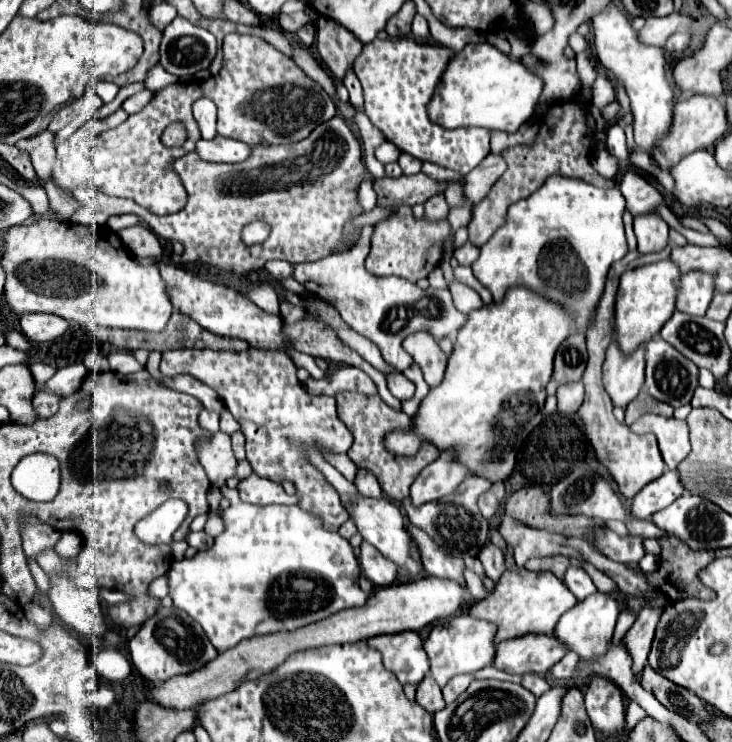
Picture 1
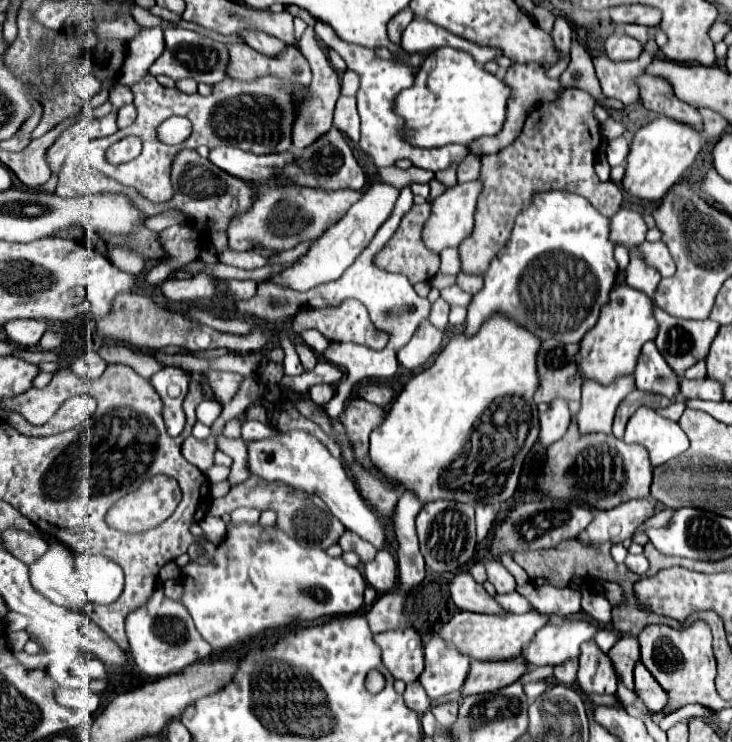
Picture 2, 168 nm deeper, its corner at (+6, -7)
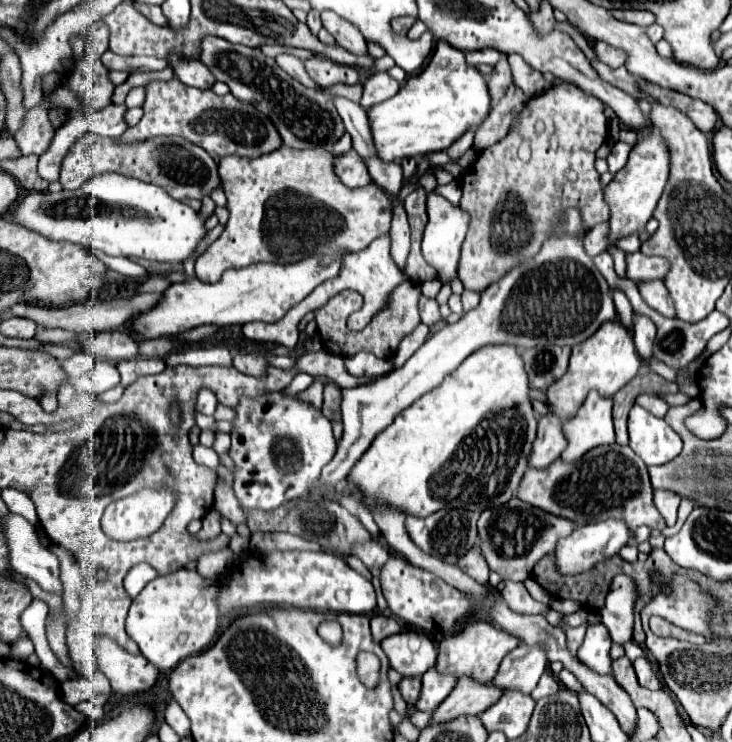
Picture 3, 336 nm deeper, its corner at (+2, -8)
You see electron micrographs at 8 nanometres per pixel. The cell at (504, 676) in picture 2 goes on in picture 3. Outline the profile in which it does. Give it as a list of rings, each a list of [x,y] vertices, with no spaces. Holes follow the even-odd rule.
[[[461,678],[451,694],[433,710],[431,724],[445,724],[459,716],[479,716],[493,706],[501,694],[503,690],[497,690],[491,684],[479,684],[469,682],[469,678]]]

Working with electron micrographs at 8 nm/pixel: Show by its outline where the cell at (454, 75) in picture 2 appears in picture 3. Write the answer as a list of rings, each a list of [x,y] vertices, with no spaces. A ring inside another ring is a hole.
[[[437,40],[431,62],[417,76],[411,76],[395,96],[371,106],[369,124],[375,154],[383,162],[399,162],[403,158],[425,156],[447,150],[467,128],[487,118],[491,98],[487,82],[477,68],[467,66],[461,50]]]

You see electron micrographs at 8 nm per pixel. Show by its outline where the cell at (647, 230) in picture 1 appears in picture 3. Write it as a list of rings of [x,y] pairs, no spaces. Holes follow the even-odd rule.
[[[649,280],[649,282],[641,282],[639,284],[639,294],[645,300],[645,304],[653,310],[657,310],[659,314],[673,318],[675,316],[675,306],[673,300],[669,296],[669,292],[665,290],[665,284],[661,280]]]

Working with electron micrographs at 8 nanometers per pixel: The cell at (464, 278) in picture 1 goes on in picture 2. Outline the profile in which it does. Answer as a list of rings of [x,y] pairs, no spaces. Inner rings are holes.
[[[451,285],[447,289],[441,289],[441,297],[449,305],[463,305],[463,307],[467,307],[471,303],[471,299],[473,299],[473,295],[467,293],[467,291],[463,291],[459,285]]]

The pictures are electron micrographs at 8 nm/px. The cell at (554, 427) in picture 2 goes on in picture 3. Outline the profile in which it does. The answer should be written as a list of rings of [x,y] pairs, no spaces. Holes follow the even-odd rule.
[[[545,414],[539,420],[537,428],[537,440],[533,442],[531,454],[529,454],[529,468],[543,470],[549,466],[549,462],[555,462],[561,456],[561,450],[565,448],[565,436],[563,426],[557,416]]]

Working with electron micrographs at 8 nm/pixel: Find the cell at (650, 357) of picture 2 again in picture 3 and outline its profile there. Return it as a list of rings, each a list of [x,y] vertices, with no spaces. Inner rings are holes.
[[[635,314],[633,316],[633,326],[635,326],[635,348],[639,352],[639,356],[643,358],[651,358],[651,346],[653,346],[653,338],[655,338],[655,324],[643,316],[643,314]]]

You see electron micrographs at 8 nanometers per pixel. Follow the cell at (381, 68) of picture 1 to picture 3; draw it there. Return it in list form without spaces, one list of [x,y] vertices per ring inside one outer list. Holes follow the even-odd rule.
[[[323,10],[321,12],[321,20],[323,20],[323,26],[335,36],[335,40],[341,46],[345,46],[347,50],[351,50],[353,54],[365,54],[367,52],[365,38],[357,30],[357,26],[353,26],[351,22],[347,22],[345,18],[341,18],[333,10]]]

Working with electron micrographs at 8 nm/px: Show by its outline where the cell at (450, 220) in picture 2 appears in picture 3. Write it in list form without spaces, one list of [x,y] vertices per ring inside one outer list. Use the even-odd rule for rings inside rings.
[[[435,190],[427,196],[427,214],[429,214],[429,224],[423,236],[423,256],[437,270],[437,278],[443,284],[449,284],[451,280],[457,278],[461,244],[467,234],[467,214],[459,206],[451,206],[443,196],[437,196]]]

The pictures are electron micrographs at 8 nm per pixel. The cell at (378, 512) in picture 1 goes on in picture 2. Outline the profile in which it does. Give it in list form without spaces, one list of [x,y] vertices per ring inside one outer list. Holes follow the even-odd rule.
[[[289,431],[289,433],[279,433],[275,439],[251,441],[249,443],[249,471],[267,481],[283,481],[295,489],[303,489],[309,495],[321,497],[331,509],[331,513],[345,525],[345,529],[373,543],[375,549],[383,549],[387,545],[385,521],[361,497],[353,479],[347,475],[345,465],[333,459],[329,451],[313,435],[303,433],[303,431]]]

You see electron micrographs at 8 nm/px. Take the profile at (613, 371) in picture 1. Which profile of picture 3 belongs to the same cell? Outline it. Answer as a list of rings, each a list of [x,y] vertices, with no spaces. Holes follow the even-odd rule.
[[[595,390],[589,392],[577,416],[563,426],[567,440],[567,448],[561,454],[563,462],[577,462],[589,450],[615,442],[611,406],[611,398],[599,396]]]

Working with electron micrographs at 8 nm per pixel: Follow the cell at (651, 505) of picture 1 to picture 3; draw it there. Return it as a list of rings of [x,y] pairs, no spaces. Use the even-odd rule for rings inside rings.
[[[603,520],[603,522],[597,522],[597,524],[579,526],[571,532],[571,536],[561,538],[557,542],[555,550],[553,550],[557,572],[563,574],[563,576],[583,574],[583,572],[591,570],[593,566],[597,566],[599,562],[605,562],[611,556],[615,556],[625,546],[627,540],[629,540],[629,528],[623,522],[617,522],[617,520]]]

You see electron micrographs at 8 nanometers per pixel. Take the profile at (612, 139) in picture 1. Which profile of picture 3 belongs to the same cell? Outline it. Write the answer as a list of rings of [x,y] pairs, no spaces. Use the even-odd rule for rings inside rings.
[[[617,142],[617,144],[613,146],[611,154],[607,156],[607,164],[609,164],[609,172],[611,172],[611,174],[617,174],[617,172],[627,164],[629,152],[631,152],[631,148],[629,148],[625,142]]]

